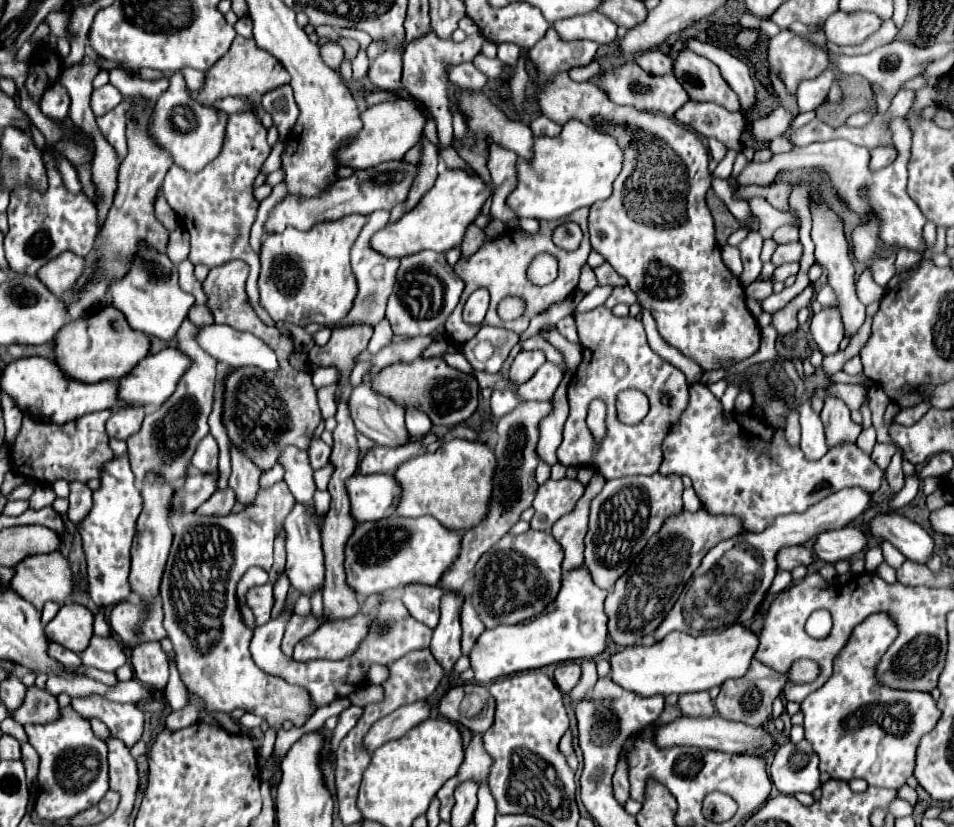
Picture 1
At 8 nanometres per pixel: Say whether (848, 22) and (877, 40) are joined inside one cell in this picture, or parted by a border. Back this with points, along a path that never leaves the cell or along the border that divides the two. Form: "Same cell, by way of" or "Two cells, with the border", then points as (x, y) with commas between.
Two cells, with the border (828, 42), (839, 46), (861, 45), (870, 35), (873, 35), (880, 29), (883, 21)

